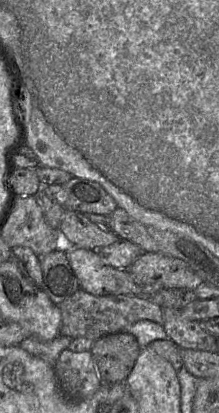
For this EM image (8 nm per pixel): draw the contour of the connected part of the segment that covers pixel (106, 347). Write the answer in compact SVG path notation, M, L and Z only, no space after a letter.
M123 331L95 340L90 352L101 382L125 382L141 349L136 338Z

